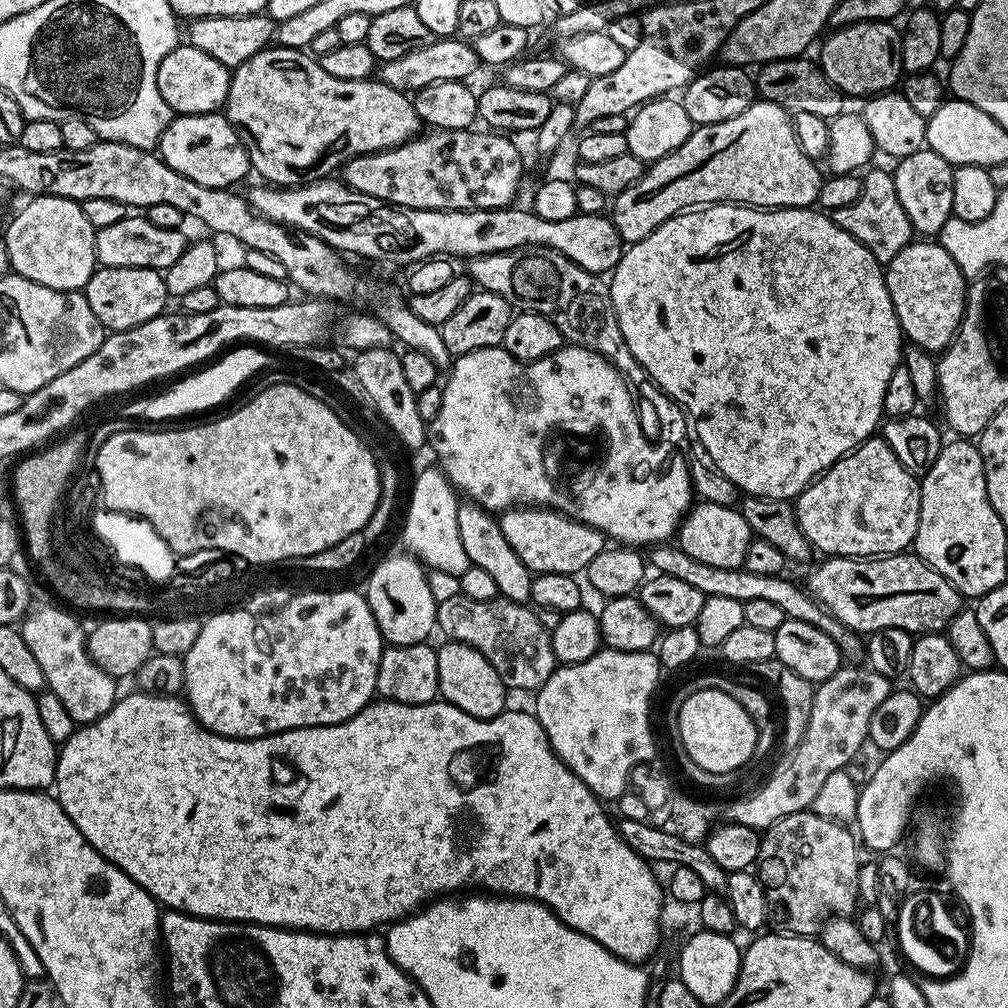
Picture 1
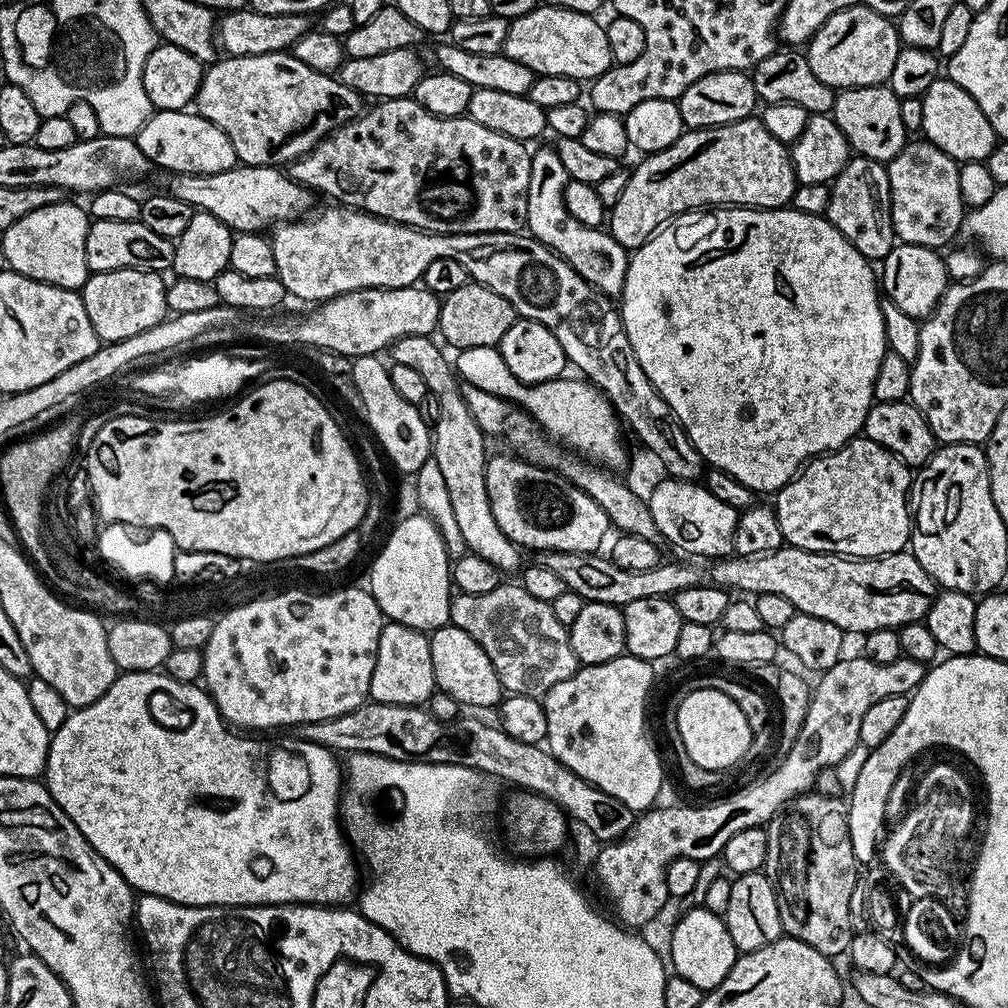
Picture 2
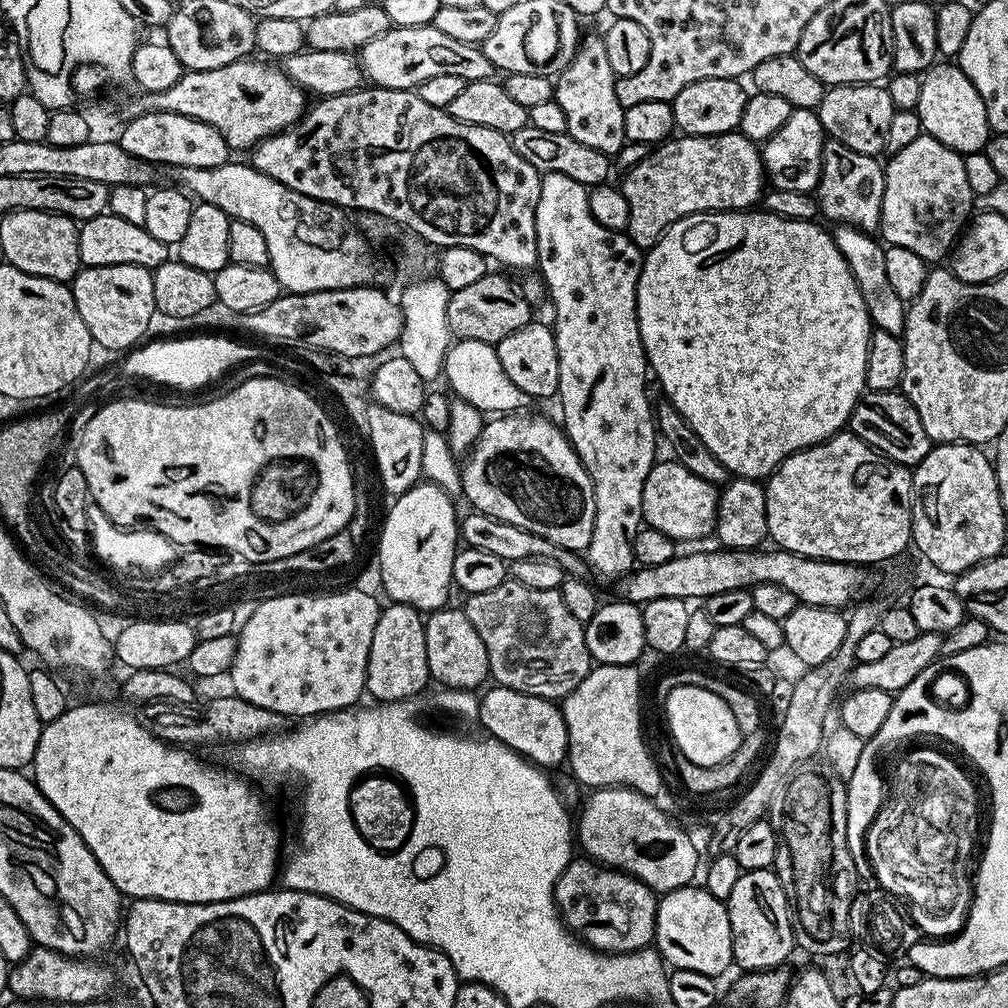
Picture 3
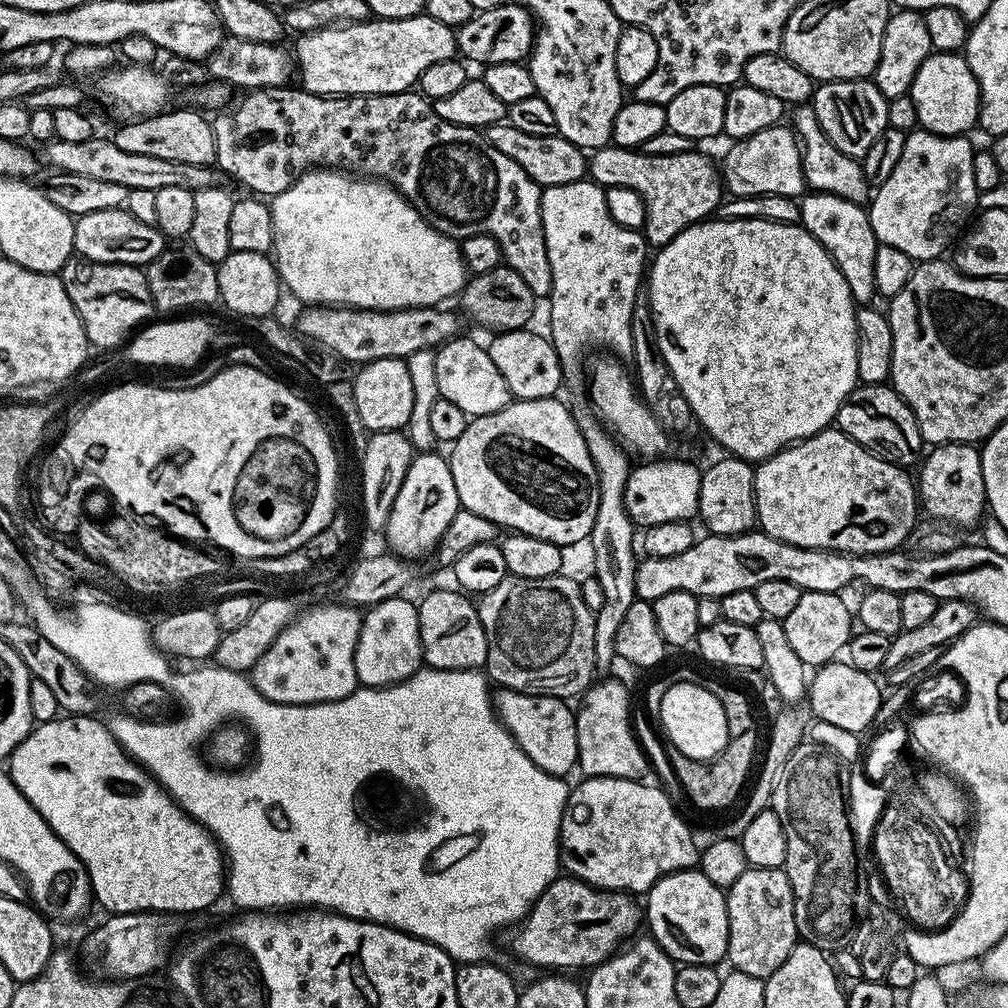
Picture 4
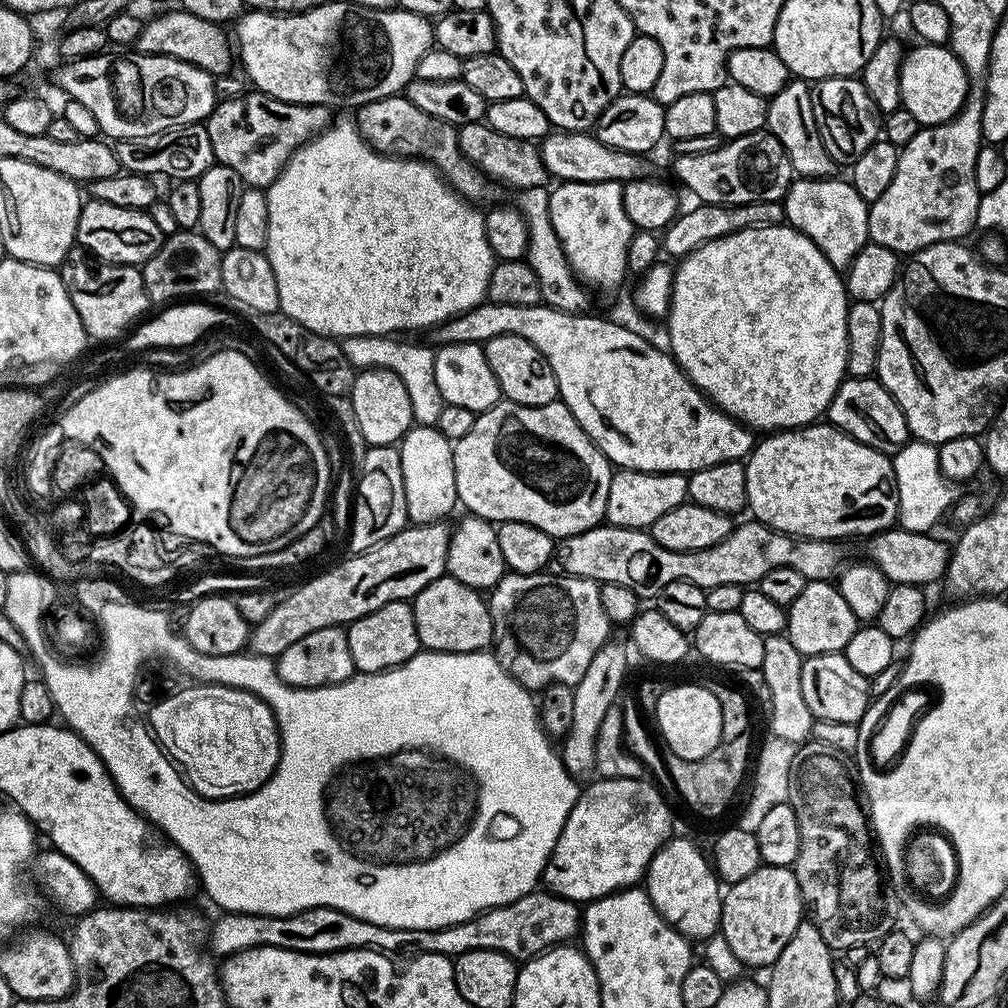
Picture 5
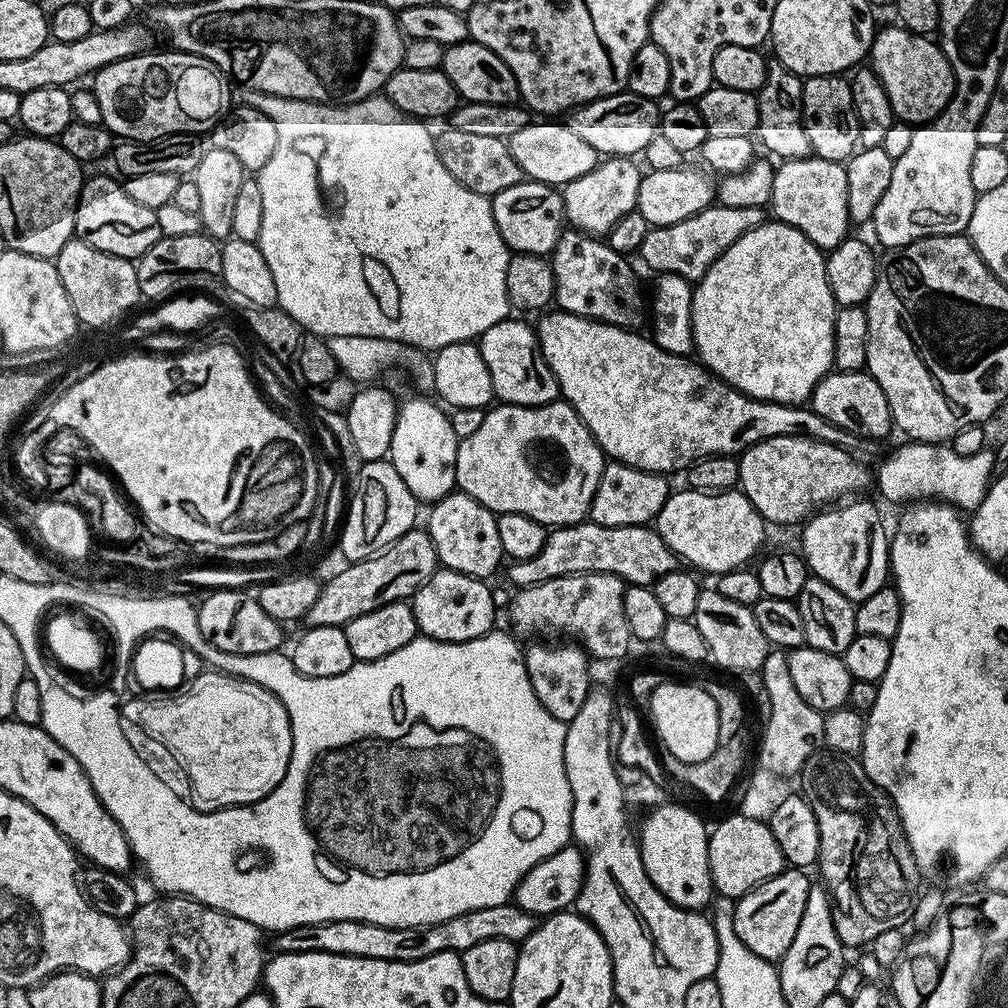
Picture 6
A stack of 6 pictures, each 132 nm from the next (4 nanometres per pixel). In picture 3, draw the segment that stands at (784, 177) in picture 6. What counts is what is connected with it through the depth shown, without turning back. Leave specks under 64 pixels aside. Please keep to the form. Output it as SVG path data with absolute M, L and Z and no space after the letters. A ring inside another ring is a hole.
M838 224L831 229L838 250L842 250L842 258L846 258L846 266L850 266L850 274L854 274L854 282L858 282L858 290L866 302L868 319L873 328L886 330L886 334L903 337L908 313L906 302L898 298L892 283L886 274L885 245L873 233L863 232L849 224Z

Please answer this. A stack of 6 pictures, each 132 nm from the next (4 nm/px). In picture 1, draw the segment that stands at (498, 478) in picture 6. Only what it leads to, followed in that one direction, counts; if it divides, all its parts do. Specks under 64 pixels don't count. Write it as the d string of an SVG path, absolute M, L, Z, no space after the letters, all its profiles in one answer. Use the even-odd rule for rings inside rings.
M521 506L510 508L499 517L506 542L533 574L566 574L576 576L590 566L591 560L606 547L606 537L598 530L586 526L551 508Z

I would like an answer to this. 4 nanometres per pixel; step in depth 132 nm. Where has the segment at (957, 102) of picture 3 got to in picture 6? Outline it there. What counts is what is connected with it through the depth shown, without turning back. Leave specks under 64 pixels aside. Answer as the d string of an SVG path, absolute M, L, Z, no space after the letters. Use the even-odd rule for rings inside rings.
M899 26L881 27L877 31L876 37L872 40L870 66L874 70L874 74L878 74L882 86L886 90L886 98L890 98L893 117L897 121L907 121L912 126L927 124L928 121L934 119L950 102L952 91L956 85L952 81L952 68L948 65L948 59L945 58L939 43L935 39L907 32L906 29Z

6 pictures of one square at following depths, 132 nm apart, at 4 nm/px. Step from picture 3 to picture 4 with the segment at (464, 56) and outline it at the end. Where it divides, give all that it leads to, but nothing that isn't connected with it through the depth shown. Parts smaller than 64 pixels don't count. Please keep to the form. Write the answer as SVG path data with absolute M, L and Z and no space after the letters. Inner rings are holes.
M427 14L401 20L363 20L357 24L337 24L317 32L296 36L294 64L298 69L298 84L305 92L319 96L377 96L409 91L419 81L426 66L446 62L457 55L456 33L442 22L434 22Z

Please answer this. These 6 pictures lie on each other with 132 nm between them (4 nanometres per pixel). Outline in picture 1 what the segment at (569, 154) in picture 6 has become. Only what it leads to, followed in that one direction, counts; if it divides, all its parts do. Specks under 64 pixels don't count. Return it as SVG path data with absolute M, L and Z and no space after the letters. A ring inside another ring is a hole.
M757 98L735 118L693 127L690 138L686 138L686 142L678 146L678 150L651 161L650 166L645 167L642 178L638 178L634 186L622 190L622 194L611 201L610 219L621 240L625 245L636 244L658 230L658 226L662 226L672 216L679 216L697 206L742 204L765 210L812 208L820 198L821 165L802 154L802 146L798 146L798 138L794 134L792 117L793 113L782 106Z

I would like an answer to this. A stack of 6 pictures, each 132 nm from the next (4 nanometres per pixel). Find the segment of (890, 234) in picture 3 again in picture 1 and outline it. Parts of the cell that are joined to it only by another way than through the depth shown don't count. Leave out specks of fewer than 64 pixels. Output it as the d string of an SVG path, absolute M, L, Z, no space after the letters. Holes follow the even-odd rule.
M925 147L918 154L899 157L897 168L894 168L894 190L898 190L898 202L902 202L902 210L906 210L906 218L910 218L913 229L925 237L935 237L952 214L954 202L953 165L942 158L942 154Z

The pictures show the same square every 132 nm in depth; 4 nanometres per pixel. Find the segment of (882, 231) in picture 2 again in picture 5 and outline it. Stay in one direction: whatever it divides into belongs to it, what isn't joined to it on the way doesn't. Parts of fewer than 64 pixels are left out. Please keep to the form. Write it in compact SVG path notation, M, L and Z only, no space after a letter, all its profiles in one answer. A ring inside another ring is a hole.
M799 78L789 79L788 85L778 94L774 94L768 100L768 123L767 131L782 142L782 150L786 150L786 158L790 158L790 166L797 177L805 180L826 180L837 175L838 165L836 159L828 153L822 138L818 134L818 122L814 122L814 102L812 101L812 90L809 81Z

